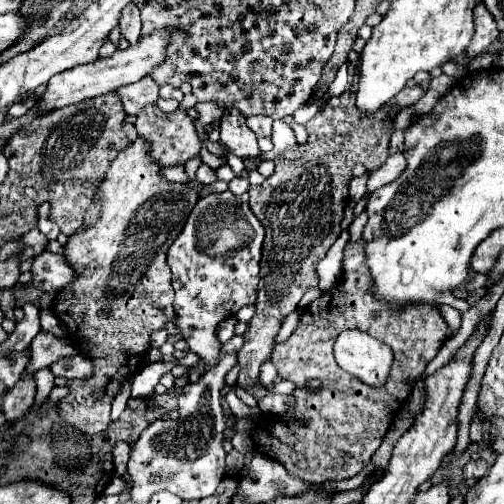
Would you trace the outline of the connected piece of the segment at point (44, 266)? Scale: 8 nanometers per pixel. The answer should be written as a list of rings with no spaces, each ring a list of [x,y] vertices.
[[[41,253],[35,257],[37,261],[33,263],[33,281],[31,285],[47,291],[47,293],[57,293],[61,291],[65,285],[69,285],[71,281],[77,279],[75,269],[65,261],[65,257],[55,255],[55,253]]]

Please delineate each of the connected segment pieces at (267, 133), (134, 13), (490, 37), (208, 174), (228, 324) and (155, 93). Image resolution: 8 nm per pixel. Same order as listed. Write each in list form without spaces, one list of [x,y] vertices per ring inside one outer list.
[[[257,115],[257,117],[248,117],[246,119],[246,124],[251,131],[255,131],[255,135],[257,135],[258,138],[270,138],[272,135],[273,120],[271,117],[261,117],[261,115]]]
[[[131,1],[123,11],[121,11],[121,19],[119,19],[119,27],[121,27],[121,35],[125,39],[133,43],[137,43],[137,37],[141,37],[141,17],[139,17],[139,7],[135,1]]]
[[[483,3],[477,5],[477,9],[475,9],[475,35],[473,35],[473,41],[467,49],[469,57],[483,53],[493,41],[497,41],[497,37],[499,37],[499,29],[497,29],[495,19],[489,15],[489,11],[485,9]]]
[[[203,163],[203,165],[197,169],[197,181],[203,183],[203,185],[209,185],[209,183],[217,181],[217,175],[215,175],[215,171],[213,171],[211,167],[207,167],[207,165]]]
[[[227,317],[225,321],[221,321],[221,325],[217,327],[217,335],[219,335],[219,339],[221,339],[221,343],[227,343],[231,337],[233,337],[233,329],[235,329],[235,323],[237,323],[237,319],[235,317]]]
[[[143,77],[141,81],[133,83],[133,85],[125,85],[121,89],[117,89],[125,113],[127,115],[137,115],[141,111],[141,107],[145,107],[147,103],[155,103],[159,97],[159,85],[151,79],[151,77]]]

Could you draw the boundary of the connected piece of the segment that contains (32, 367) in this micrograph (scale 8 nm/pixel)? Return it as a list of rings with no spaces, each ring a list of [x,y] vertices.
[[[39,331],[31,343],[31,363],[29,363],[29,369],[25,369],[25,373],[35,373],[43,367],[57,363],[59,359],[73,357],[77,353],[79,349],[67,339],[57,339],[49,331]]]

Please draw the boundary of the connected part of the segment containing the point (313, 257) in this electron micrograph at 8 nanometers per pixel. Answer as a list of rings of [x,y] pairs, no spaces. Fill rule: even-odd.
[[[415,85],[411,89],[405,87],[401,93],[397,93],[397,97],[393,97],[393,101],[389,101],[375,113],[359,111],[355,105],[355,93],[351,89],[335,99],[325,101],[321,105],[319,113],[311,121],[307,121],[309,139],[303,145],[285,149],[279,157],[273,159],[275,161],[273,175],[267,177],[261,185],[249,187],[249,191],[247,191],[249,205],[265,229],[265,241],[263,241],[263,259],[261,259],[259,297],[255,301],[257,311],[249,323],[249,329],[243,333],[245,343],[239,351],[239,365],[241,365],[241,373],[237,379],[239,387],[249,387],[249,385],[259,383],[259,367],[271,355],[271,351],[275,347],[275,335],[277,335],[283,319],[291,311],[297,309],[297,303],[303,297],[303,293],[309,287],[317,285],[315,267],[325,257],[325,253],[329,251],[329,247],[335,243],[335,239],[341,233],[339,223],[343,219],[343,211],[349,201],[349,181],[353,179],[351,169],[356,164],[364,164],[366,170],[371,171],[385,163],[385,159],[389,157],[389,139],[393,133],[393,119],[397,117],[397,113],[403,107],[409,107],[415,101],[419,101],[421,95],[425,95],[423,87],[419,87],[419,85]],[[295,149],[301,149],[301,157],[295,155]]]

